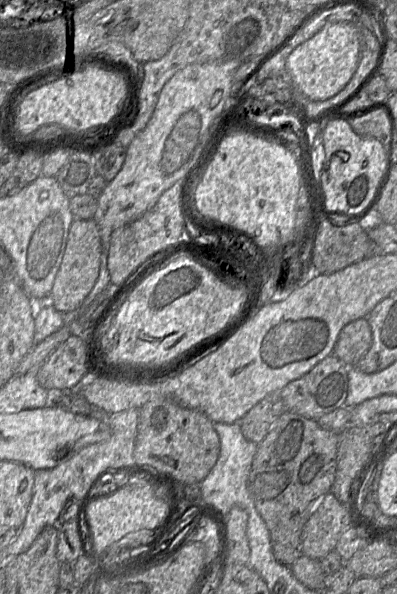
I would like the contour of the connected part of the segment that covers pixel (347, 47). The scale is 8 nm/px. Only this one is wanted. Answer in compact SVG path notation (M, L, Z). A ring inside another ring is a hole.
M356 23L325 25L313 37L297 46L286 60L293 92L312 101L324 101L339 93L356 72L360 52L360 28Z

